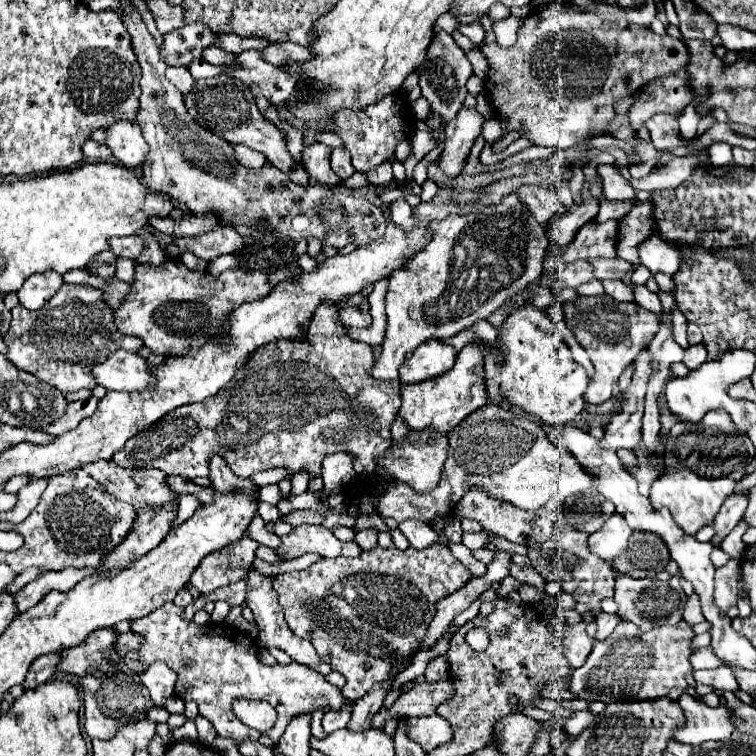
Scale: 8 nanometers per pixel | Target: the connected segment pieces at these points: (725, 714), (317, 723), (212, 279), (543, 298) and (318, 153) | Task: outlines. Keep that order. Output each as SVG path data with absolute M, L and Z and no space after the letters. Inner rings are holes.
M681 695L679 705L685 711L687 725L675 731L675 739L689 743L689 745L701 745L705 741L727 741L743 737L743 733L731 723L731 709L723 703L719 707L707 707L705 703L697 701L691 695Z
M317 709L311 714L311 734L317 739L324 739L325 735L322 728L322 718L326 713L326 709Z
M179 259L163 265L137 265L135 283L119 309L115 309L115 323L121 333L143 339L145 347L161 355L185 355L191 347L203 347L219 323L227 319L235 307L251 303L269 295L271 283L265 273L245 273L241 269L211 275L207 271L191 271Z
M532 283L528 286L528 289L534 293L534 296L532 295L527 300L528 302L532 303L534 299L534 304L537 305L537 307L541 307L541 309L546 309L549 305L551 305L551 303L553 305L553 294L549 291L549 289L543 287L543 285L539 283Z
M313 143L313 145L303 147L301 157L303 157L303 165L309 171L313 181L319 181L325 185L337 185L341 181L329 167L329 153L331 153L329 147L325 147L321 143Z

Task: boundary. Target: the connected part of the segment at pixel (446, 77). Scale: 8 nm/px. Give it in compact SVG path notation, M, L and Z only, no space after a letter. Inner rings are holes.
M441 31L433 37L431 47L427 49L427 59L421 67L417 67L417 71L421 73L421 77L419 77L421 93L429 101L433 113L441 115L443 123L449 123L451 119L455 119L455 115L463 107L463 101L465 101L465 95L467 95L465 83L473 73L465 51L455 43L455 39L449 33Z

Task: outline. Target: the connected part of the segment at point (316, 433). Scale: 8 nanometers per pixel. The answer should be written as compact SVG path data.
M319 303L309 327L311 337L307 337L307 341L283 341L279 347L267 347L267 351L251 355L251 363L247 363L243 371L237 371L235 379L231 379L219 395L201 403L177 407L175 411L163 415L163 419L153 423L149 429L131 437L125 447L113 455L113 461L121 467L155 467L167 475L195 479L209 477L211 457L223 455L225 463L239 477L249 477L255 471L285 467L289 471L287 479L291 479L303 471L311 477L319 477L323 471L321 463L329 453L347 451L355 457L353 467L357 475L373 473L377 459L383 457L383 451L387 451L393 441L391 423L401 407L401 383L379 383L379 379L371 379L369 371L375 363L371 347L367 343L353 341L345 333L335 305Z

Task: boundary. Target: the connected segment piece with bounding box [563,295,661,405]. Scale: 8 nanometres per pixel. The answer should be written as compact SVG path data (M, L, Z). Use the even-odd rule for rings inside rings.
M579 297L573 303L567 303L565 307L565 323L567 327L575 333L577 341L587 349L590 361L595 368L595 374L592 382L589 383L583 398L593 405L601 405L607 401L613 392L614 385L619 381L621 373L624 372L629 363L635 359L635 355L643 349L643 339L653 339L659 327L659 317L647 309L639 309L635 303L619 303L613 297Z

